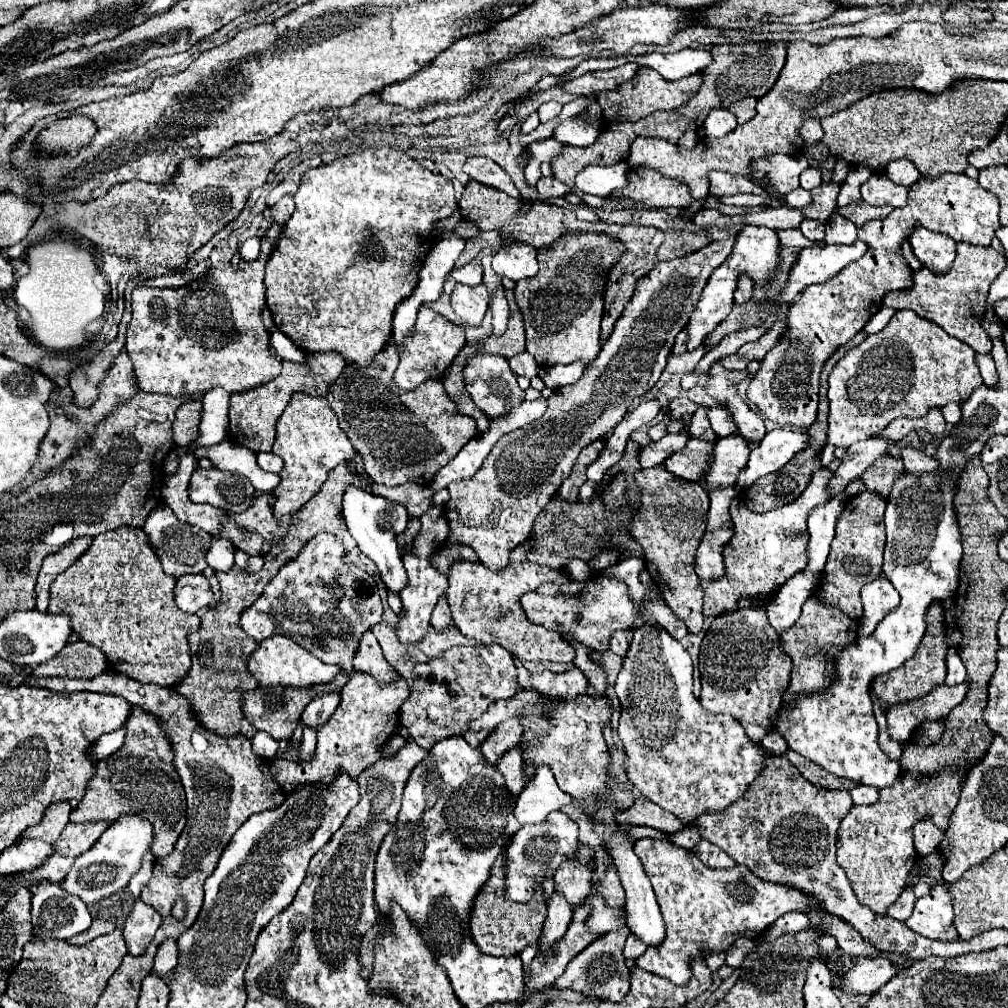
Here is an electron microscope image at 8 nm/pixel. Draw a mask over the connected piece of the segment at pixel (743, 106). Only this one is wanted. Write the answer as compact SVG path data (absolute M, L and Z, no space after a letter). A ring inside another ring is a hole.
M746 97L738 103L732 103L730 105L730 111L738 117L738 125L750 121L754 115L756 115L756 99L754 97Z

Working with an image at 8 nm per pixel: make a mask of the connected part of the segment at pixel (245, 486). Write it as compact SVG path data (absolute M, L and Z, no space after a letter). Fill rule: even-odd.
M200 467L194 469L188 491L194 503L208 503L230 513L246 511L258 495L252 483L240 473Z

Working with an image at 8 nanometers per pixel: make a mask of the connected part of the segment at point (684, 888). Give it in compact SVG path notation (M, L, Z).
M650 837L640 839L634 845L634 853L644 863L646 875L650 877L650 881L654 885L656 901L662 909L662 917L664 917L664 925L666 925L666 939L662 941L662 945L646 949L646 953L638 957L636 965L642 967L644 971L666 977L676 985L688 983L688 979L690 979L688 961L692 957L706 957L710 951L728 949L738 937L756 939L758 929L770 927L784 913L790 913L790 911L808 913L808 911L814 911L814 909L822 909L822 903L818 903L818 899L814 899L812 895L806 895L804 891L798 891L796 887L790 887L790 885L784 885L784 883L764 881L758 875L750 873L750 869L746 865L734 865L730 869L706 867L696 857L696 853L692 853L684 847L678 847L674 843L668 843L666 839L650 839Z

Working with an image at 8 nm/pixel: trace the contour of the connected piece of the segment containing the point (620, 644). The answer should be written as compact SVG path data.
M616 631L614 637L612 637L612 643L610 643L610 649L612 649L616 655L626 657L628 645L630 645L630 635L628 635L628 631Z

